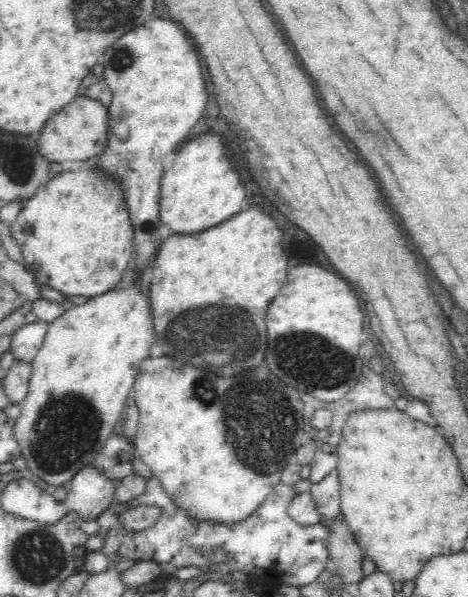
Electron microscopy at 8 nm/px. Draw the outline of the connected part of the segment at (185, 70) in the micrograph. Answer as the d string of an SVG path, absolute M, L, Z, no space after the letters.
M149 20L143 26L137 26L131 30L131 34L123 34L119 42L111 44L111 48L102 54L102 65L104 66L102 77L111 89L111 104L108 106L109 144L105 150L93 157L99 157L99 168L97 172L107 172L113 174L115 184L119 184L120 192L123 192L124 204L127 205L127 212L130 218L133 232L132 242L137 244L137 248L132 246L132 250L137 250L137 262L135 268L141 274L151 260L151 254L155 250L155 244L161 242L159 236L159 200L160 200L160 180L163 170L163 158L171 154L189 134L189 130L199 122L199 118L205 112L207 104L207 92L205 92L205 82L201 78L201 68L199 60L193 52L193 46L189 44L187 36L169 20Z

